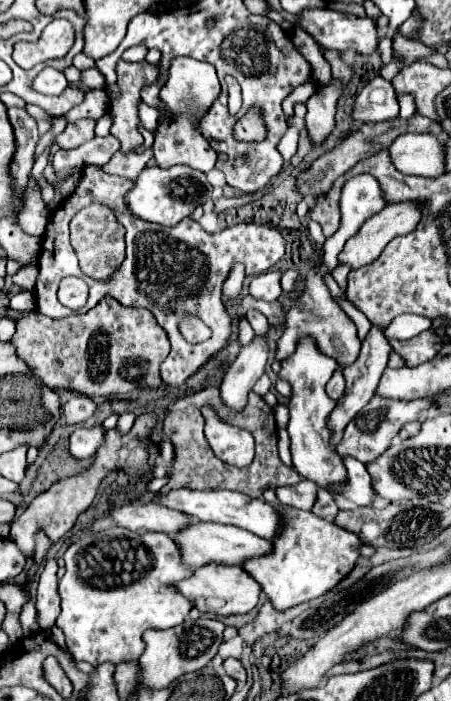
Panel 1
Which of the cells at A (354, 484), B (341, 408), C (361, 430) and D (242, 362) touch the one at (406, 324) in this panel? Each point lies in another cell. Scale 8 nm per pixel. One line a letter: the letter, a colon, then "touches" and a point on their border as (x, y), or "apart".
A: apart
B: touches (385, 334)
C: apart
D: apart

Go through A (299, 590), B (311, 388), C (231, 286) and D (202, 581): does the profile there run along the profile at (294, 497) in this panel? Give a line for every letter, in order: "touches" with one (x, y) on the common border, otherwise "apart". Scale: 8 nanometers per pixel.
A: touches (294, 507)
B: touches (311, 481)
C: apart
D: apart

